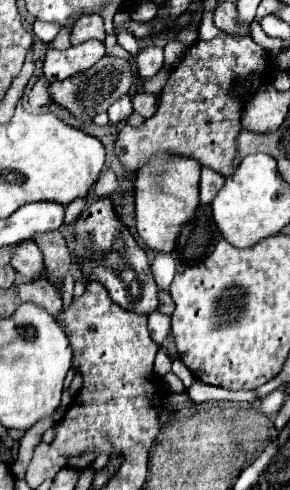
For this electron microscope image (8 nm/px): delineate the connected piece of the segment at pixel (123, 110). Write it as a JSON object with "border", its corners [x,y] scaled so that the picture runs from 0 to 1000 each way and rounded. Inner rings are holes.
{"border":[[[421,196],[414,204],[400,204],[379,220],[372,220],[372,237],[379,237],[379,253],[407,253],[421,245],[434,245],[455,233],[455,212],[448,212],[448,196]]]}

